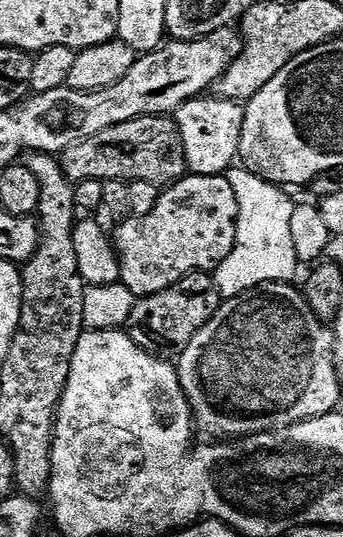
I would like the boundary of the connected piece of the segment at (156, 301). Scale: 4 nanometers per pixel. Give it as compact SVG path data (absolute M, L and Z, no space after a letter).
M188 273L179 283L167 287L167 291L138 299L129 316L127 332L135 344L153 357L180 358L187 343L215 315L222 300L217 282L209 273Z

